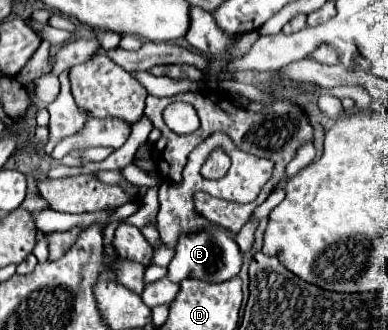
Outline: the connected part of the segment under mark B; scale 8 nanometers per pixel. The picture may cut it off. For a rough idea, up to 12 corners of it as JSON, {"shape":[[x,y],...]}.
{"shape":[[213,221],[179,235],[169,279],[227,281],[239,245]]}

